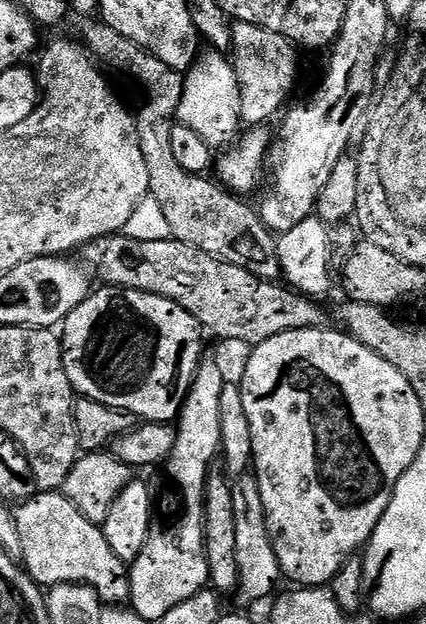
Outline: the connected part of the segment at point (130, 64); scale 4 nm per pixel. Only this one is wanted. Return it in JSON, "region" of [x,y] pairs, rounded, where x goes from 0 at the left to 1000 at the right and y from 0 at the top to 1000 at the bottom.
{"region":[[[239,32],[197,35],[204,37],[195,42],[190,67],[207,88],[239,101],[254,114],[282,112],[326,155],[312,181],[331,250],[340,250],[340,269],[350,269],[350,311],[369,321],[369,327],[378,327],[401,380],[523,420],[556,423],[556,429],[575,429],[608,446],[653,447],[664,436],[655,421],[655,389],[648,377],[620,362],[606,335],[568,316],[535,308],[512,290],[493,292],[493,284],[434,276],[434,269],[415,263],[415,250],[406,250],[401,205],[430,159],[432,120],[364,87],[312,71],[312,64],[265,51],[265,45],[249,42]]]}

